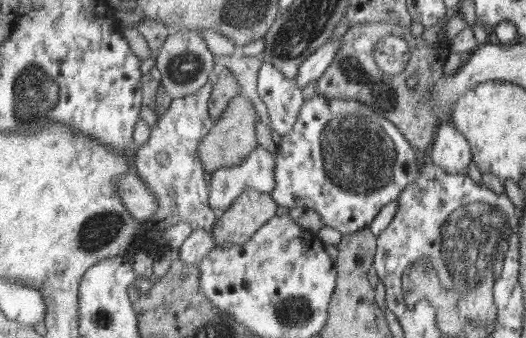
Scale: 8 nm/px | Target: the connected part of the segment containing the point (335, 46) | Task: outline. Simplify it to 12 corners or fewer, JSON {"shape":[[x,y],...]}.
{"shape":[[341,39],[302,62],[295,84],[319,80],[334,61]]}

